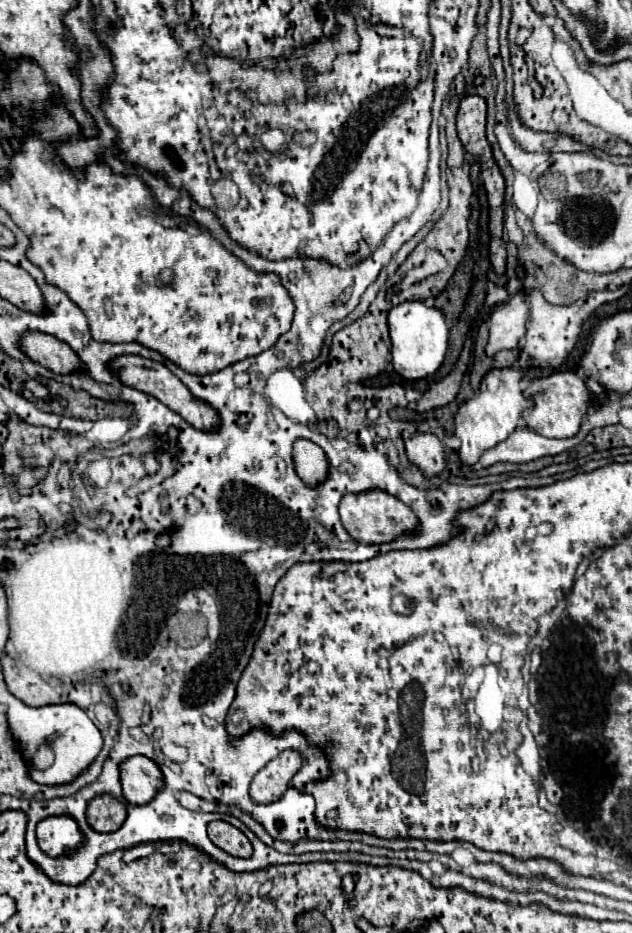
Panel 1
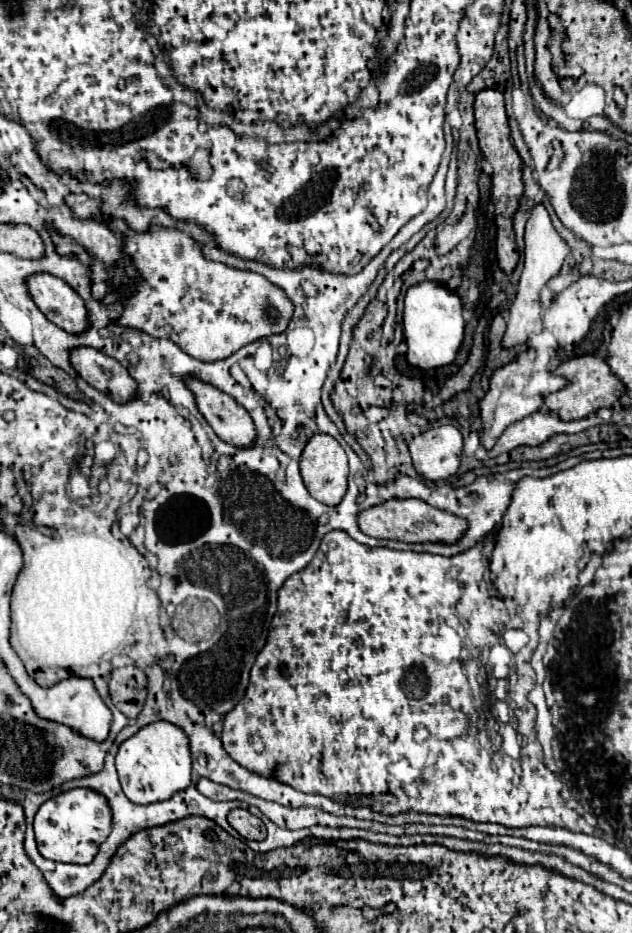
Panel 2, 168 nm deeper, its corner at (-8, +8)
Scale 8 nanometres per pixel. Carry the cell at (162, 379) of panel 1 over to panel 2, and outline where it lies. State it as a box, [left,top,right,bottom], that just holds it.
[184,376,256,446]

